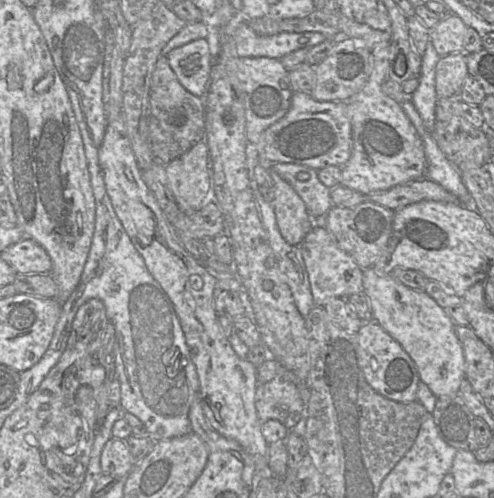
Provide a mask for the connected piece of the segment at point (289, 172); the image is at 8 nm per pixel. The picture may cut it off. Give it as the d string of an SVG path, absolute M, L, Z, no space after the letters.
M284 162L273 164L268 170L275 171L293 187L314 221L322 221L333 207L331 189L318 179L317 170Z

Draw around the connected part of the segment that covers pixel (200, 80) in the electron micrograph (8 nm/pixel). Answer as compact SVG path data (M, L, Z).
M208 39L194 40L175 48L167 53L166 58L181 85L195 96L204 98L215 58Z

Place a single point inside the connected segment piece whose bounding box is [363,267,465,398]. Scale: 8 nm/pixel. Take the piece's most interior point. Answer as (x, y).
(424, 330)

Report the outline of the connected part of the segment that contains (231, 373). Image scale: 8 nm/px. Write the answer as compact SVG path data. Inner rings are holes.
M123 116L107 124L99 148L99 164L107 195L118 219L148 271L173 304L197 369L199 396L209 423L224 437L238 442L255 459L258 474L272 475L268 467L268 443L263 437L262 422L255 407L259 385L257 367L236 354L219 324L213 304L214 289L228 290L231 297L240 298L243 289L241 282L237 278L215 278L174 239L157 200L143 180L126 134Z

